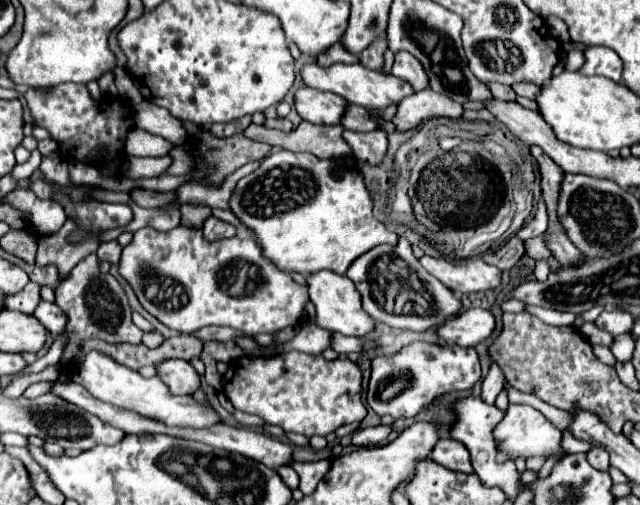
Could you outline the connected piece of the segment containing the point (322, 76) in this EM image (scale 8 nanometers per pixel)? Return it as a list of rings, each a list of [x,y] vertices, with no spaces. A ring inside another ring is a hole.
[[[311,63],[311,65],[303,65],[301,77],[303,77],[303,83],[307,87],[335,93],[335,95],[343,97],[347,103],[355,103],[355,105],[361,105],[361,107],[383,109],[389,103],[399,103],[401,99],[405,99],[405,97],[415,93],[409,83],[405,83],[405,81],[393,77],[393,75],[375,73],[375,71],[367,69],[367,67],[363,67],[361,63],[351,63],[351,65],[335,63],[331,67],[319,67],[317,63]]]

